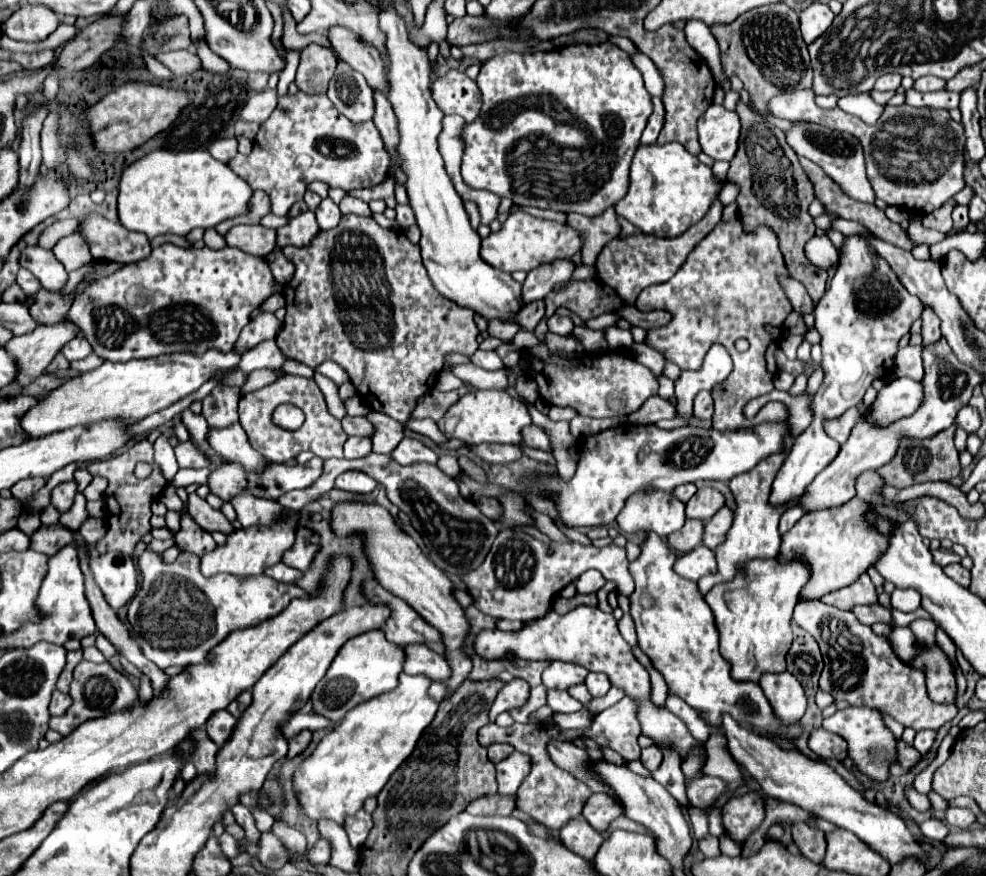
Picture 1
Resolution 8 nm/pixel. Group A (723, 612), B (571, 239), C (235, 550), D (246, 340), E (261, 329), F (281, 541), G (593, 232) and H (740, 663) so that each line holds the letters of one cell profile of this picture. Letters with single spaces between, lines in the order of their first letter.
A H
B
C F
D E
G

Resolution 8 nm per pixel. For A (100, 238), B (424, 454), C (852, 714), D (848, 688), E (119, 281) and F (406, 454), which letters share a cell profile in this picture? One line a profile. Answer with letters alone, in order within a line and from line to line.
A
B F
C
D
E

